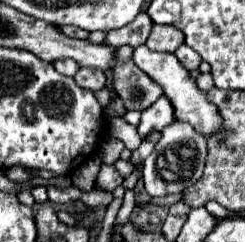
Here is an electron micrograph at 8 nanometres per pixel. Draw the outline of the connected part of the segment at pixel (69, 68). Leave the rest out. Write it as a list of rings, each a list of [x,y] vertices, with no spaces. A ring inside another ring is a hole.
[[[69,58],[57,60],[57,62],[53,62],[53,66],[55,66],[55,70],[57,70],[59,74],[63,74],[63,76],[75,76],[75,72],[79,70],[79,66],[77,66],[73,60],[69,60]]]

